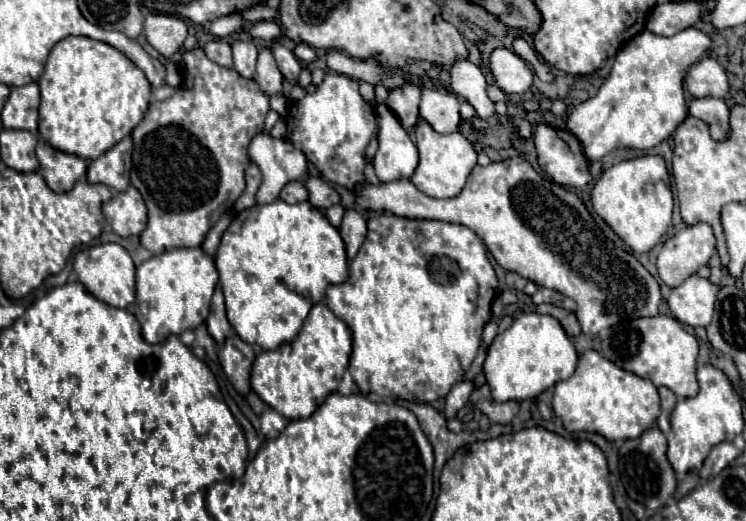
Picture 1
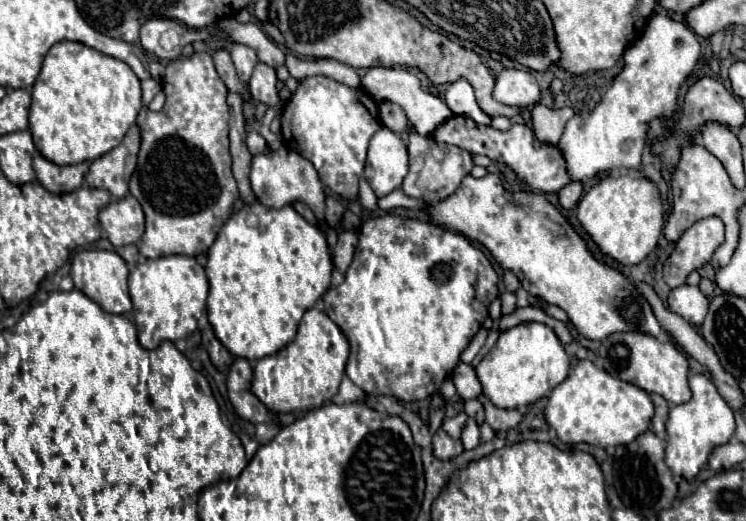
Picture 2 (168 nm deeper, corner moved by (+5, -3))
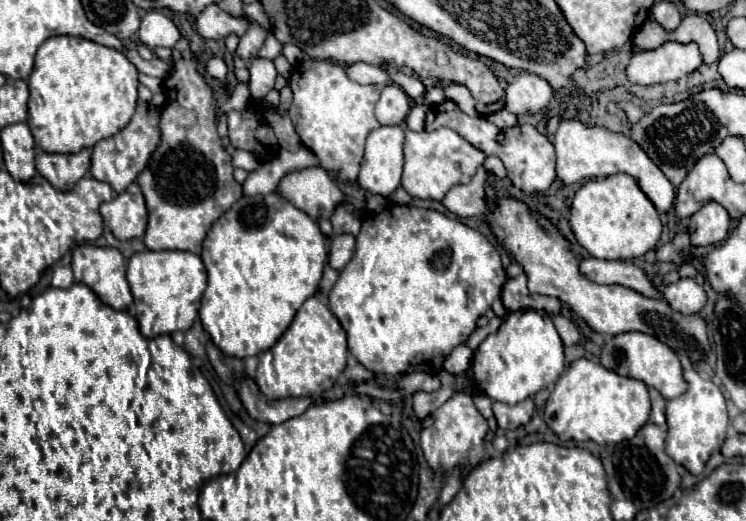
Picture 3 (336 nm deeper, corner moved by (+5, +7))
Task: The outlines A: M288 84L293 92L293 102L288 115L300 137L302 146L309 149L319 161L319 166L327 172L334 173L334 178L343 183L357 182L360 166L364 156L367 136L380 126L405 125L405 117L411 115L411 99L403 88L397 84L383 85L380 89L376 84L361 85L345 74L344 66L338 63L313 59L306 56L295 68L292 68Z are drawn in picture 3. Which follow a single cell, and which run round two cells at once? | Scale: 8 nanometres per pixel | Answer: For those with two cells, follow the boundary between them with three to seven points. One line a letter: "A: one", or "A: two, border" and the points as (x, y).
A: two, border (381, 89), (379, 97), (374, 104), (374, 115), (380, 125)

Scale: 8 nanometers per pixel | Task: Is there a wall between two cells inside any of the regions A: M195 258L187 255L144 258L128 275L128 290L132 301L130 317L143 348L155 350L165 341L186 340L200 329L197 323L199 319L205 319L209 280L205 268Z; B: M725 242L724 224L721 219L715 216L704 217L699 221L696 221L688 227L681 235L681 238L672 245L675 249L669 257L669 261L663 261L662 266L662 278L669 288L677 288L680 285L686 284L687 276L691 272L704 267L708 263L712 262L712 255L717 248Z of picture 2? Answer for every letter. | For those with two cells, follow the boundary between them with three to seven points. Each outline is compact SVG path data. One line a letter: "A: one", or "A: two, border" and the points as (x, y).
A: one
B: one

